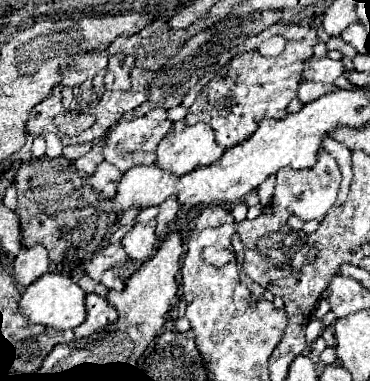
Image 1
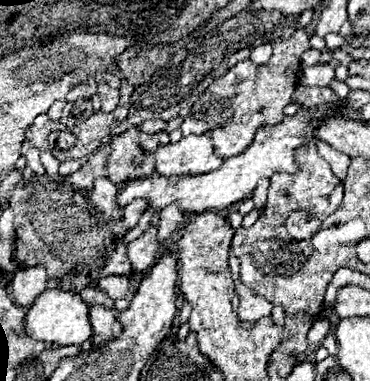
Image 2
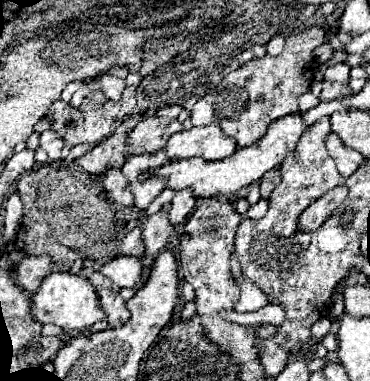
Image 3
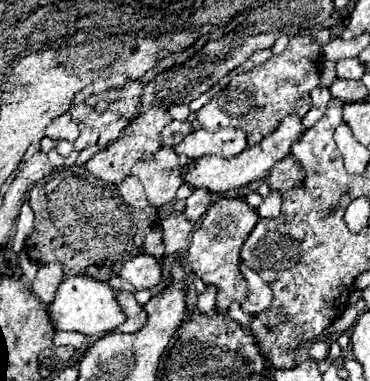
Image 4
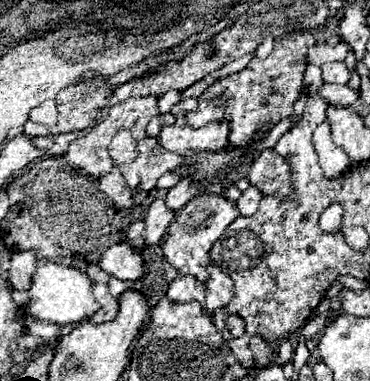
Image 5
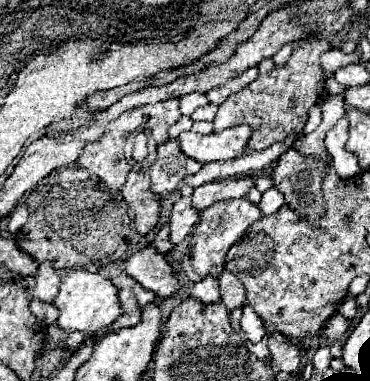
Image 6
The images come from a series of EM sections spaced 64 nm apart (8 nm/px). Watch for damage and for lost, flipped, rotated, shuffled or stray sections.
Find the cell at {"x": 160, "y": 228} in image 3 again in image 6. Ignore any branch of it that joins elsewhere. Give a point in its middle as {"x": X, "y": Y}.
{"x": 183, "y": 218}

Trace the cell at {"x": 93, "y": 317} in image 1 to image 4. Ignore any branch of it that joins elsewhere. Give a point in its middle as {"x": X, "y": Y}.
{"x": 135, "y": 317}

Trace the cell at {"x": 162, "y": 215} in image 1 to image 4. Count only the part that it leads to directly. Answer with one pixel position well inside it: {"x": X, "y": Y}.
{"x": 197, "y": 203}

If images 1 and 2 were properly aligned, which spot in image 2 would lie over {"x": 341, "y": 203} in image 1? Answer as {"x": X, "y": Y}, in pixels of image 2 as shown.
{"x": 335, "y": 207}

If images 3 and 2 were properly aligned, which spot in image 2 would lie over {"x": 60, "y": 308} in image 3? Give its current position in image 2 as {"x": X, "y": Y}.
{"x": 59, "y": 324}

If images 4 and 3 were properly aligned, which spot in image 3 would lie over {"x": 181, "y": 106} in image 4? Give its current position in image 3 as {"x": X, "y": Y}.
{"x": 175, "y": 104}

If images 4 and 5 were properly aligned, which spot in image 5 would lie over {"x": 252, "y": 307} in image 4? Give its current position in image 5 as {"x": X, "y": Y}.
{"x": 220, "y": 304}

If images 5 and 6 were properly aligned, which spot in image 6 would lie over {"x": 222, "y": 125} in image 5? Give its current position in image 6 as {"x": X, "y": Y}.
{"x": 237, "y": 129}

